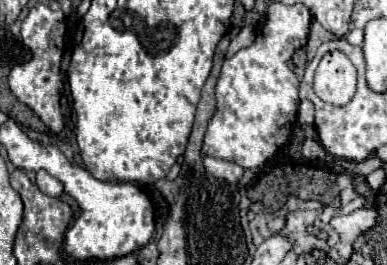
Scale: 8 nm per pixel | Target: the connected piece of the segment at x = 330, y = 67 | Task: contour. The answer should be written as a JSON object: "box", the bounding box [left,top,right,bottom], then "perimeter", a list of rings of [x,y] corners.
{"box":[314,50,356,106],"perimeter":[[[338,50],[328,52],[314,74],[314,90],[316,94],[334,106],[348,104],[354,96],[356,88],[356,72],[354,64],[350,64],[348,56]]]}

